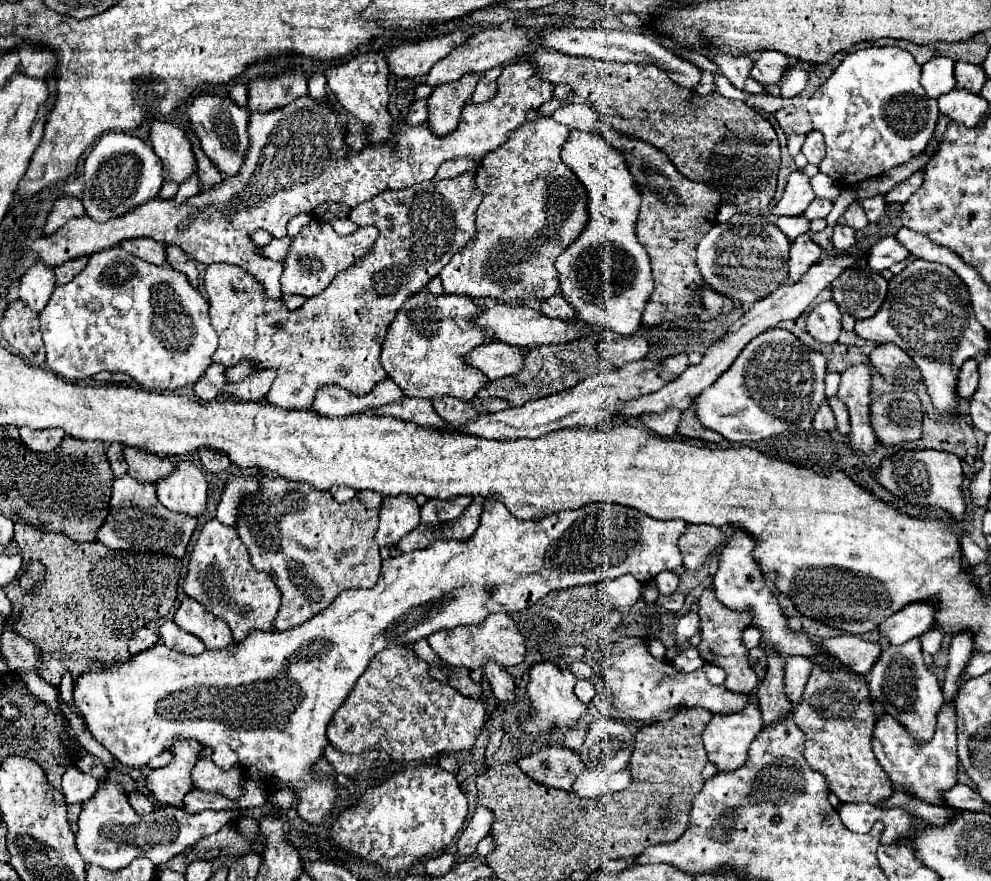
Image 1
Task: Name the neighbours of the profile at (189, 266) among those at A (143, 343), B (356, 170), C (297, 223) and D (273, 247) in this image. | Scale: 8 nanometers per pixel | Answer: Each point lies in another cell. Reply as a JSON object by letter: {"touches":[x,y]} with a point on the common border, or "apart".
{"A":{"touches":[183,274]},"B":{"touches":[181,250]},"C":"apart","D":"apart"}

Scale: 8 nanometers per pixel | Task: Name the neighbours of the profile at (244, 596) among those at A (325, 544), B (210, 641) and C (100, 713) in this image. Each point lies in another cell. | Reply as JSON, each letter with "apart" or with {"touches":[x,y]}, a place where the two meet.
{"A":{"touches":[262,571]},"B":{"touches":[213,615]},"C":{"touches":[255,630]}}

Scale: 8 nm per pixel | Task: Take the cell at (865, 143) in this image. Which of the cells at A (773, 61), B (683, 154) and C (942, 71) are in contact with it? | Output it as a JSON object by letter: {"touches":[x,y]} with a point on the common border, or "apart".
{"A":"apart","B":"apart","C":{"touches":[923,86]}}

